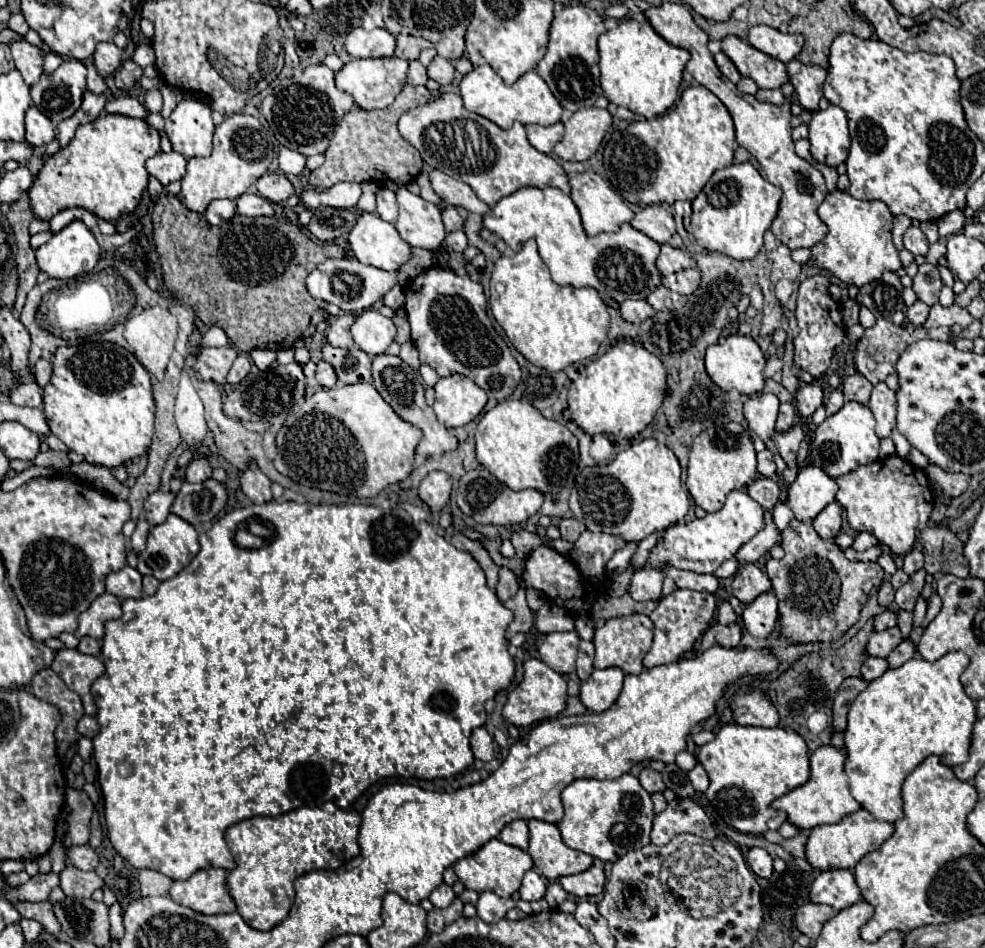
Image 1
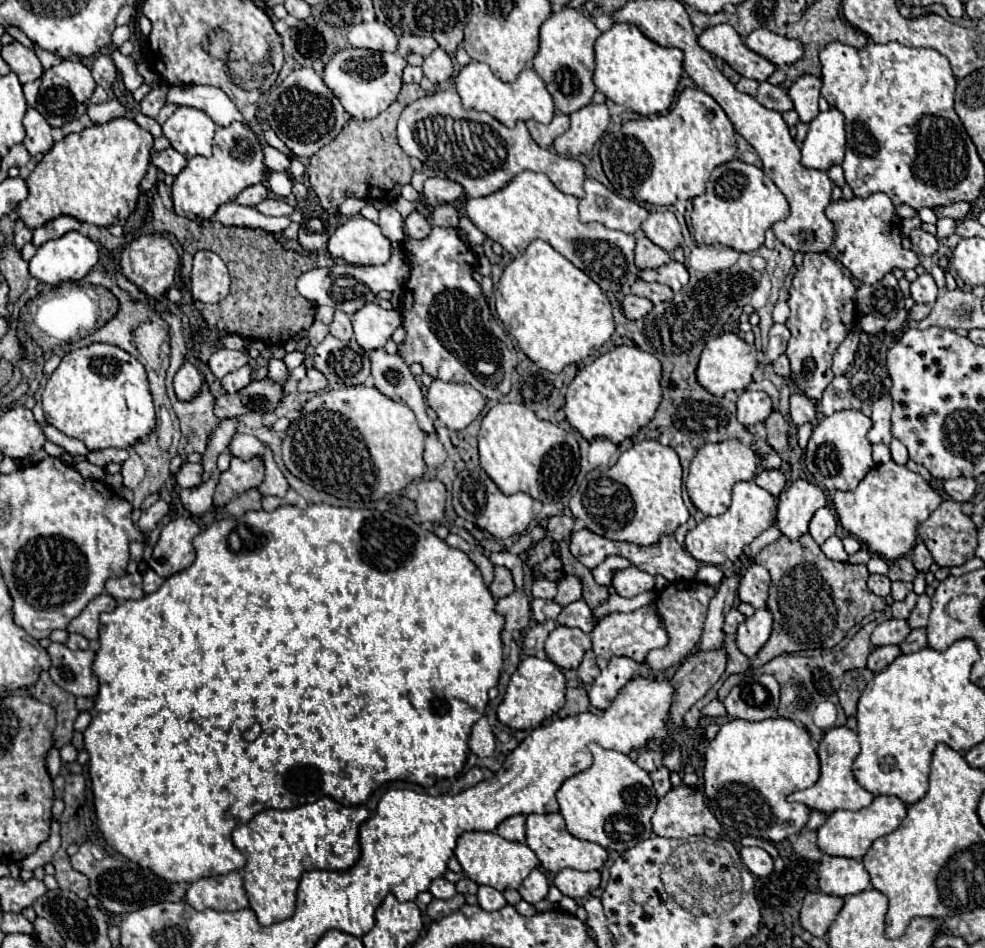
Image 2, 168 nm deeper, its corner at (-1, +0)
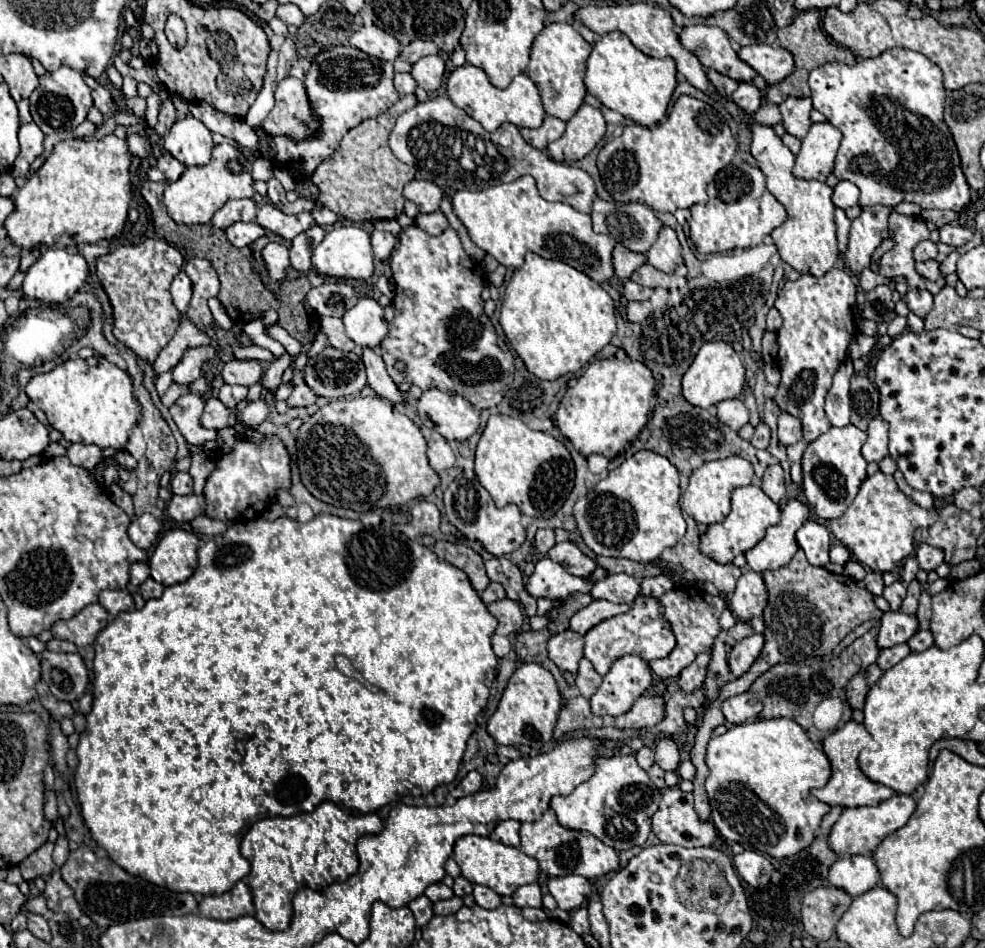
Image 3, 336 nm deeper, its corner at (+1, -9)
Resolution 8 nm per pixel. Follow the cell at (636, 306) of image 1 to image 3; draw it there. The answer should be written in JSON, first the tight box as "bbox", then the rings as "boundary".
{"bbox":[627,301,651,321],"boundary":[[[635,301],[635,303],[627,305],[629,321],[645,321],[649,313],[651,313],[651,303],[649,301]]]}

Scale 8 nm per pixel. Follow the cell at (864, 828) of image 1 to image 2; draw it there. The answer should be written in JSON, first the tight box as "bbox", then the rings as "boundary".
{"bbox":[817,796,907,860],"boundary":[[[887,796],[875,798],[867,808],[857,810],[857,812],[835,810],[833,814],[827,816],[825,824],[817,830],[817,846],[823,854],[829,854],[829,856],[861,860],[877,838],[891,834],[901,824],[905,814],[907,814],[907,806],[899,802],[897,798],[887,798]]]}

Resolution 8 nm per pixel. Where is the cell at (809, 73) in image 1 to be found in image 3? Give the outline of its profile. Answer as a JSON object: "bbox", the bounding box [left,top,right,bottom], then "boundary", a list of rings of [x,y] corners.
{"bbox":[779,97,811,139],"boundary":[[[787,97],[779,111],[783,115],[783,127],[787,133],[795,135],[797,139],[803,139],[811,127],[811,99],[809,97]]]}

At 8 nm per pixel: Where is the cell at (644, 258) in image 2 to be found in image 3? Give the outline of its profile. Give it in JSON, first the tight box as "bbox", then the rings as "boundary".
{"bbox":[613,243,647,279],"boundary":[[[617,243],[613,249],[613,271],[621,279],[629,279],[631,273],[645,261],[647,261],[645,255],[637,255],[637,253],[629,251],[627,247],[621,247],[621,243]]]}

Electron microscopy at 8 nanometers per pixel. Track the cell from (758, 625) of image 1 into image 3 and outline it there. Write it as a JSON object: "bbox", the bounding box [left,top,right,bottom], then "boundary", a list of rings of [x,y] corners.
{"bbox":[729,633,763,677],"boundary":[[[753,633],[749,639],[743,639],[741,643],[737,643],[737,647],[733,647],[731,655],[729,655],[729,669],[735,677],[741,677],[749,671],[749,667],[753,665],[753,661],[757,659],[757,655],[761,653],[763,647],[763,635]]]}

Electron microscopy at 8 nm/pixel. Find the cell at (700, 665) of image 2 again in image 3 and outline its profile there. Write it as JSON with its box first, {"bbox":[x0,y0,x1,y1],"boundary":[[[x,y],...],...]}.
{"bbox":[615,695,663,729],"boundary":[[[641,695],[631,711],[615,717],[617,729],[643,729],[653,727],[663,717],[663,697],[649,697]]]}

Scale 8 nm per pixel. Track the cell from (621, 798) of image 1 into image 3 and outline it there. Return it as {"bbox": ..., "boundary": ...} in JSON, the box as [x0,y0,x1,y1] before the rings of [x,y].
{"bbox":[551,755,661,851],"boundary":[[[635,755],[599,757],[595,761],[595,773],[591,779],[573,789],[567,797],[553,797],[551,809],[557,821],[569,829],[583,829],[617,851],[645,845],[651,833],[651,817],[659,809],[661,791],[649,779],[647,771],[637,765]]]}

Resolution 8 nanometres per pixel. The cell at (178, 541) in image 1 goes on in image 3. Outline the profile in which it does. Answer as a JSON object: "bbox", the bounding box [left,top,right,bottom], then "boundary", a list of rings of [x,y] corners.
{"bbox":[149,529,199,585],"boundary":[[[173,529],[157,543],[149,567],[151,577],[161,585],[175,585],[187,581],[197,567],[199,539],[185,529]]]}

